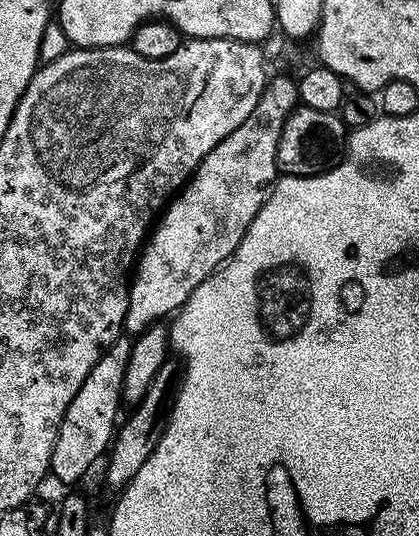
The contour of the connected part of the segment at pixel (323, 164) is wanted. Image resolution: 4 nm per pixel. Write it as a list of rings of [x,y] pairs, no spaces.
[[[297,105],[284,121],[282,136],[276,149],[276,169],[289,178],[309,178],[332,169],[345,154],[346,127],[341,115],[318,112],[318,108]]]

